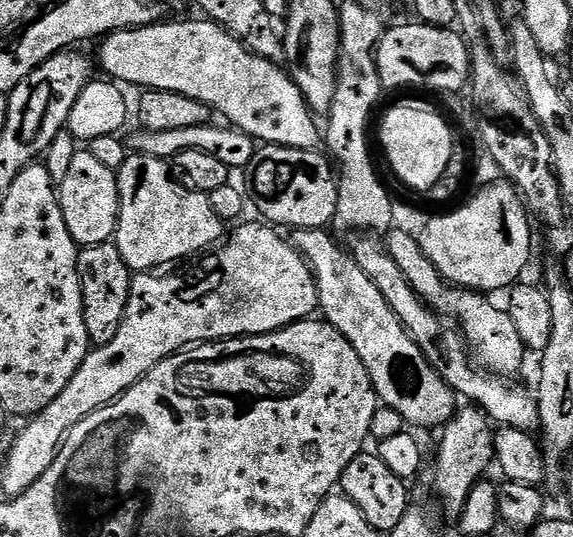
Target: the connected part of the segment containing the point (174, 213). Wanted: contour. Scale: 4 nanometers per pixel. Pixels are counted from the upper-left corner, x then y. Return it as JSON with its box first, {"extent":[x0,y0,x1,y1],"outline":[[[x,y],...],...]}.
{"extent":[115,156,226,271],"outline":[[[126,156],[123,167],[117,173],[117,186],[121,210],[117,220],[115,244],[130,271],[157,271],[160,270],[160,265],[181,261],[184,257],[196,258],[212,250],[226,236],[226,222],[215,215],[215,207],[211,207],[208,196],[183,187],[174,179],[170,166],[160,157]]]}

